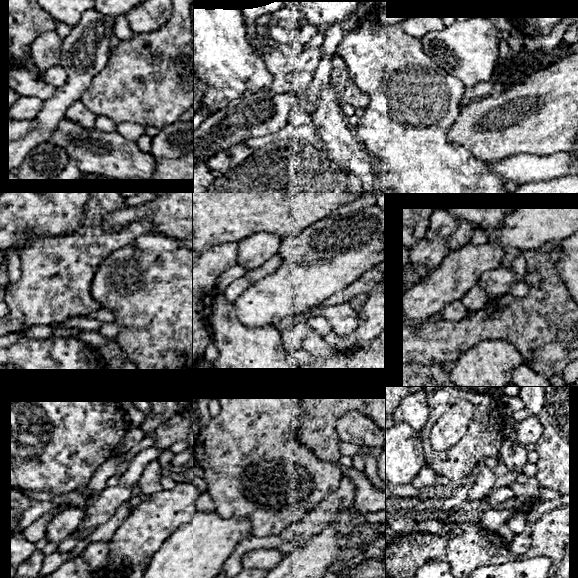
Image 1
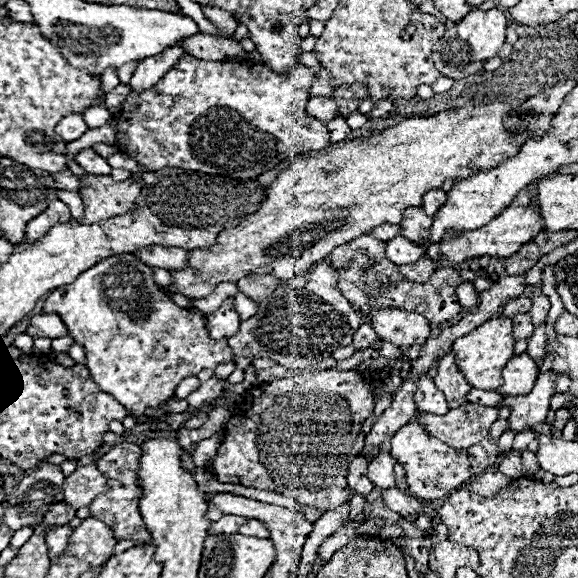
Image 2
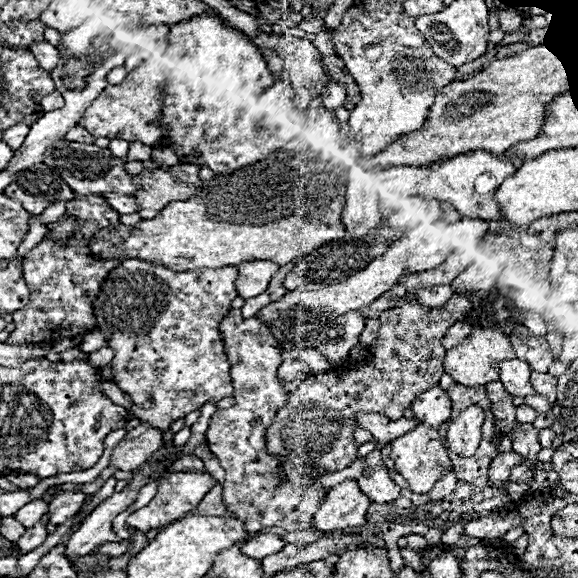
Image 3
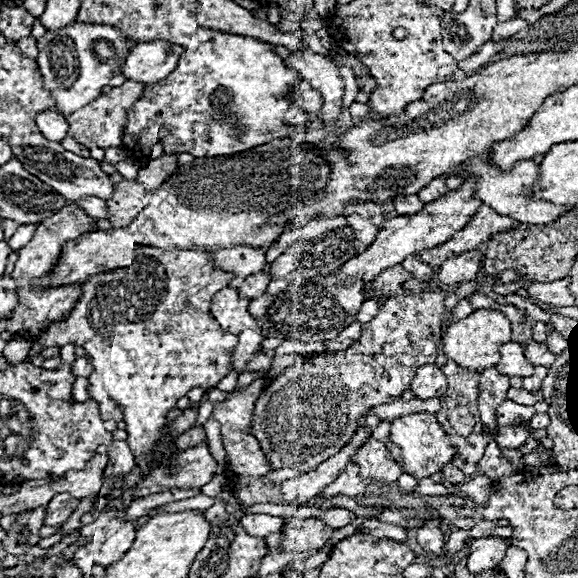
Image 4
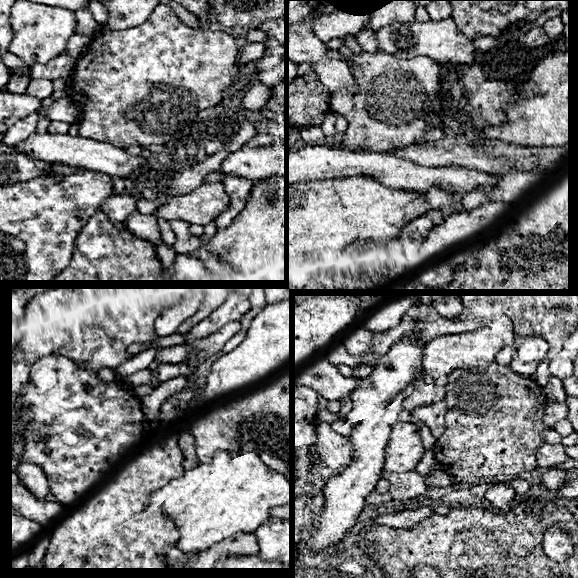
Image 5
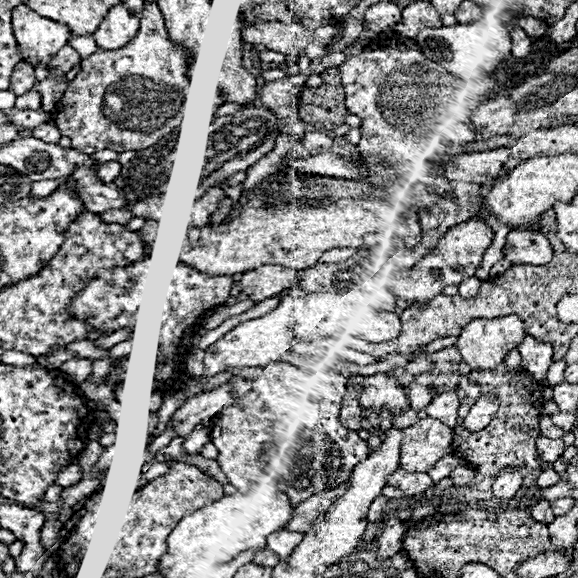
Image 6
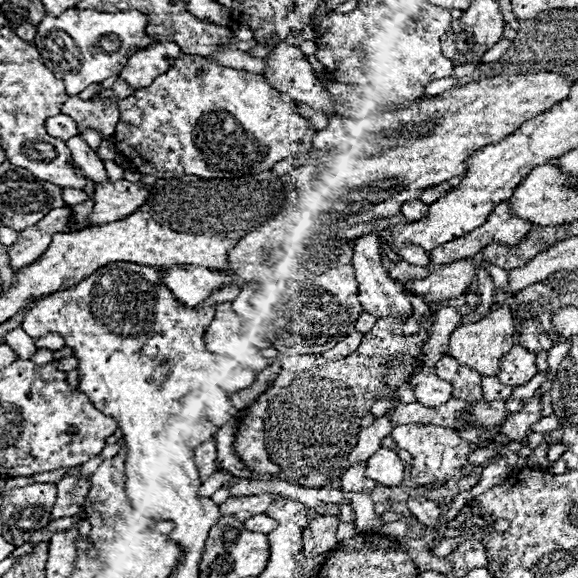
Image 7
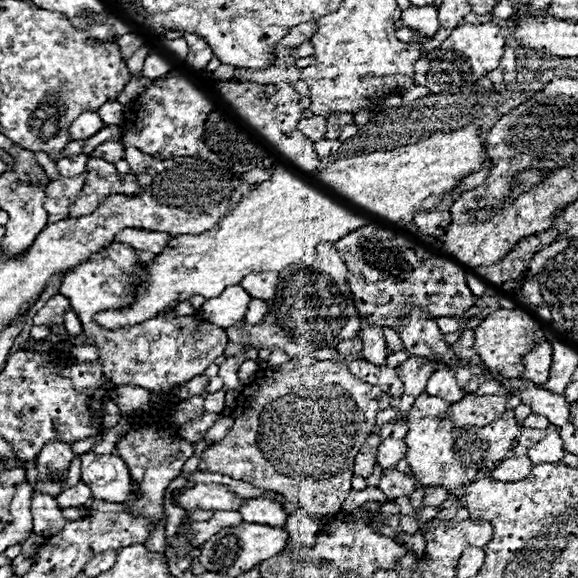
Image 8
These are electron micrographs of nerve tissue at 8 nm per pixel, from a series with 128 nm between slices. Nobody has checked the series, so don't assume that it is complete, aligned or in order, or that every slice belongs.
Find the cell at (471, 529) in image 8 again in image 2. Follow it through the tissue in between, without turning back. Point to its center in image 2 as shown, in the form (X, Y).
(448, 557)

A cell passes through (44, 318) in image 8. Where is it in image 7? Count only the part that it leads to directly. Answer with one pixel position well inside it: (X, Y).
(53, 342)

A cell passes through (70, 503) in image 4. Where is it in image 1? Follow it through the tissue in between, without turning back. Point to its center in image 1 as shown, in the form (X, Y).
(63, 525)

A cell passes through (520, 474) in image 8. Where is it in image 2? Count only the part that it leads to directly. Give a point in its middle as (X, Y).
(487, 484)

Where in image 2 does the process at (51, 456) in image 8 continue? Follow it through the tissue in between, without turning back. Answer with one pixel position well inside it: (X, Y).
(31, 498)

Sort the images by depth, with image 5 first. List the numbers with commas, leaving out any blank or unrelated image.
5, 6, 1, 3, 4, 7, 2, 8

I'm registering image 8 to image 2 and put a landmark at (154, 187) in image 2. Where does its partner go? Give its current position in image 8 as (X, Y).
(164, 174)

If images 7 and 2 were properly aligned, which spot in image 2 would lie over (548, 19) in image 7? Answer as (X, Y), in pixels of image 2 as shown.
(544, 27)

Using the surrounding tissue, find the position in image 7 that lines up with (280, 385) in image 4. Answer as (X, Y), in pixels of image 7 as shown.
(281, 389)

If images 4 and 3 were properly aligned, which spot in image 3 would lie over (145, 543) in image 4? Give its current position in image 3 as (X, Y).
(149, 560)

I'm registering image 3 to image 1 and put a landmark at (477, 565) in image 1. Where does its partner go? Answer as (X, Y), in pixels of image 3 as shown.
(494, 569)

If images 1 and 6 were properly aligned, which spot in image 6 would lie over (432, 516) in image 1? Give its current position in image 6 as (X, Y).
(466, 502)

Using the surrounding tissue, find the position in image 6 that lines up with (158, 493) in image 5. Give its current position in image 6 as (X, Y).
(185, 518)

